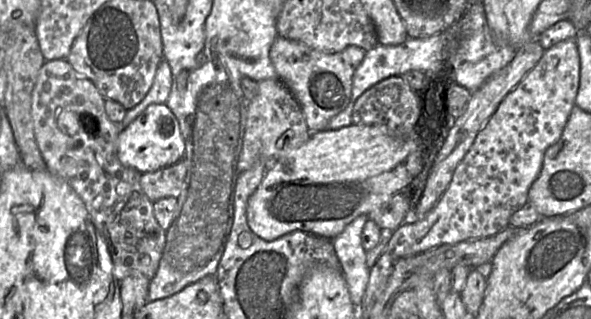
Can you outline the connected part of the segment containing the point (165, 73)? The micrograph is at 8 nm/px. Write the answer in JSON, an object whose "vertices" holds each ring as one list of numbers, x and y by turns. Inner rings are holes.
{"vertices":[[163,59,160,63,153,84,145,98,134,108,127,111,121,128,131,124,149,105,163,104,167,102,172,89,172,70,169,63]]}

